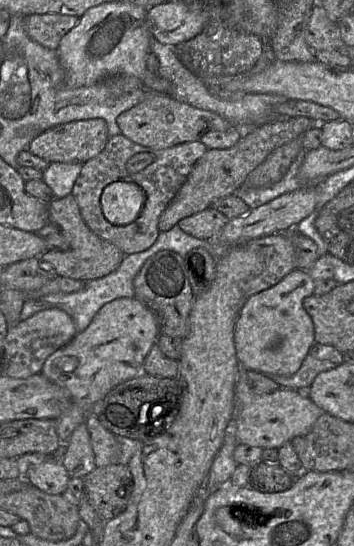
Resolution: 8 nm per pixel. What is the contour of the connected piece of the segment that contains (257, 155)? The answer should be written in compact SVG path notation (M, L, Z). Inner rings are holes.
M305 116L286 117L255 127L234 146L227 149L208 149L195 163L186 181L159 218L159 231L169 231L186 217L195 215L217 200L237 193L250 172L274 149L302 136L319 123Z

